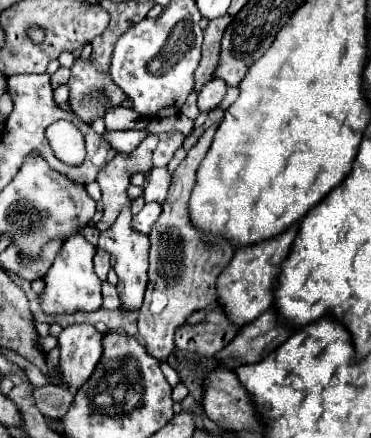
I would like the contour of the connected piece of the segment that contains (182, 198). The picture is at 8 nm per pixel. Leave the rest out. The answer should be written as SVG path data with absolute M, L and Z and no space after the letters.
M218 125L206 129L206 133L198 139L198 143L188 151L188 157L176 167L172 173L172 183L168 187L166 201L162 203L162 213L158 221L152 225L150 239L150 257L148 257L148 287L144 305L140 307L138 331L146 341L146 349L158 361L166 361L170 351L174 349L174 331L184 325L186 319L200 309L208 309L216 303L216 277L228 265L234 255L234 247L230 243L206 245L200 239L200 231L196 231L188 219L188 195L196 183L196 169L216 133Z

